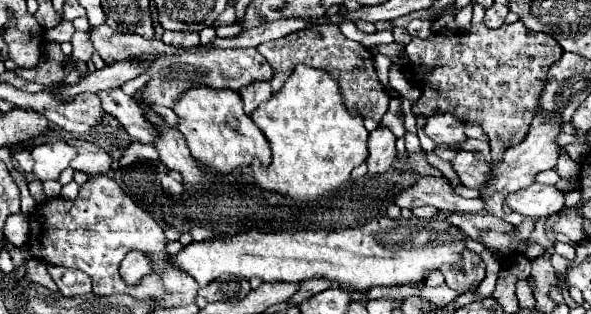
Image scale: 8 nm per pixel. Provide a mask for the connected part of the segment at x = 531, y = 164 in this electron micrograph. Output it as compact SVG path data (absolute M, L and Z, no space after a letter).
M539 114L539 116L535 116L535 120L531 122L527 138L521 144L515 144L513 148L507 148L503 152L503 158L499 162L491 162L489 164L489 168L491 168L491 180L487 182L487 188L479 190L479 198L485 202L485 210L489 214L504 219L504 221L514 226L518 226L526 218L521 215L505 215L505 213L501 213L503 198L509 192L515 192L515 190L531 186L535 182L533 178L535 178L537 172L551 170L551 168L557 166L557 152L559 152L559 148L555 144L555 138L561 134L559 126L561 124L559 124L557 114Z

